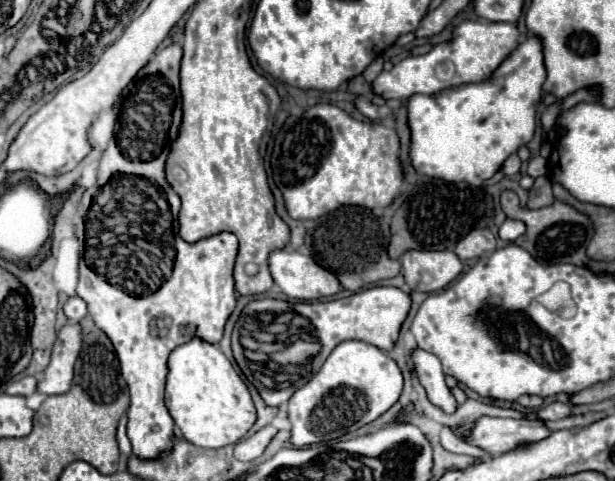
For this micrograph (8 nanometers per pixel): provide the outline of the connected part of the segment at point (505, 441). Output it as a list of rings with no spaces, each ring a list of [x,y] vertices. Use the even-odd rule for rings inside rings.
[[[480,417],[468,443],[498,455],[506,453],[506,449],[514,449],[514,445],[522,445],[522,441],[542,441],[546,433],[552,431],[540,421]]]

